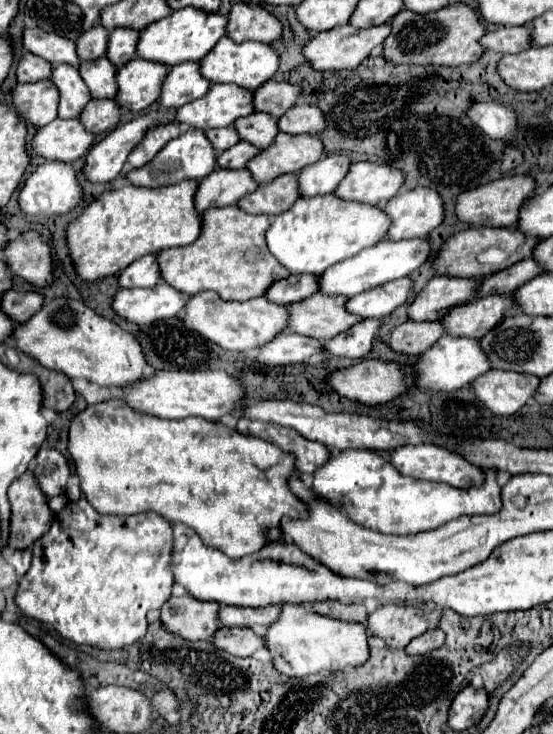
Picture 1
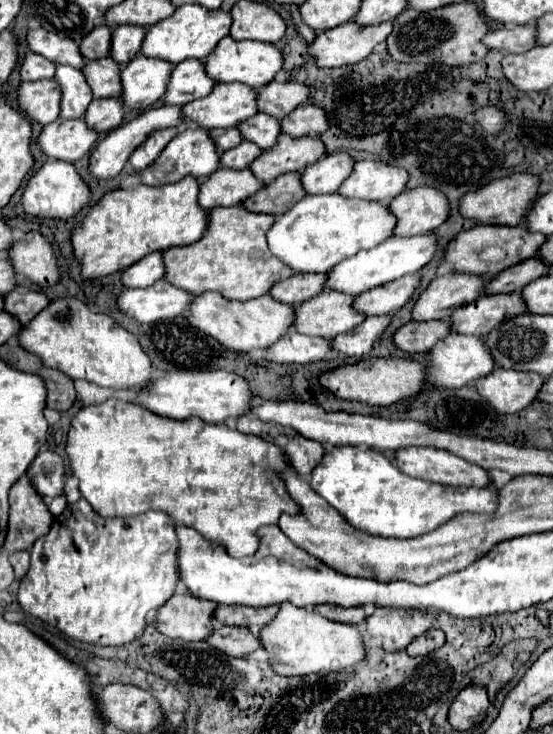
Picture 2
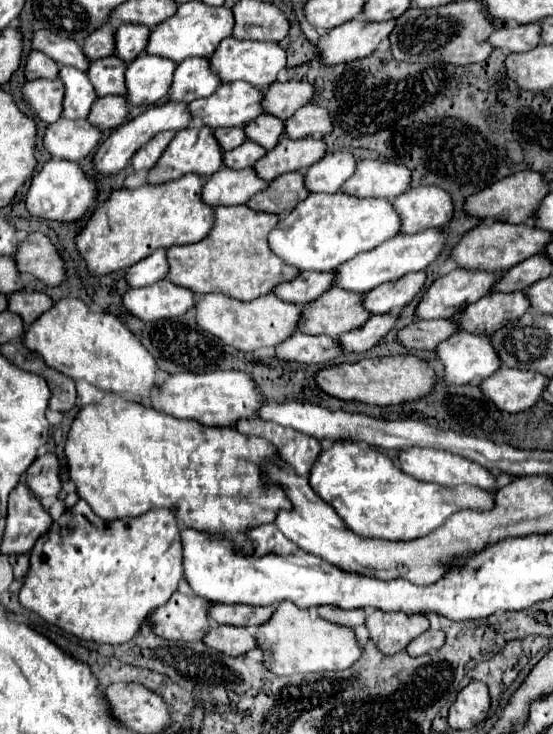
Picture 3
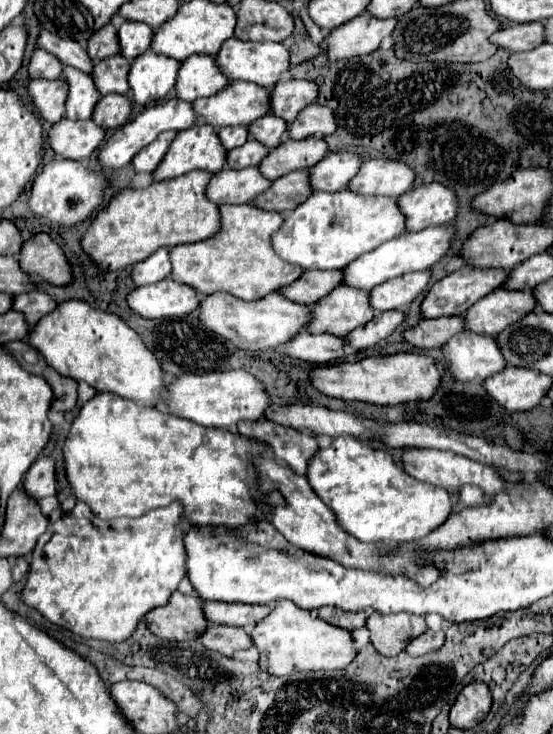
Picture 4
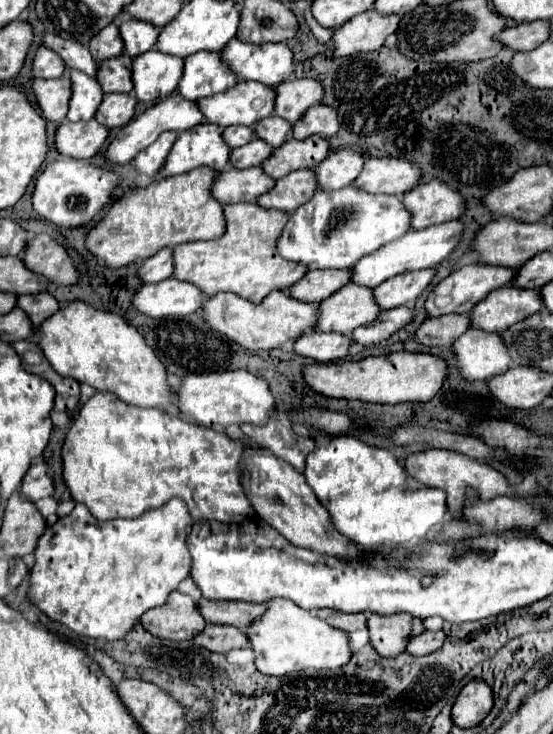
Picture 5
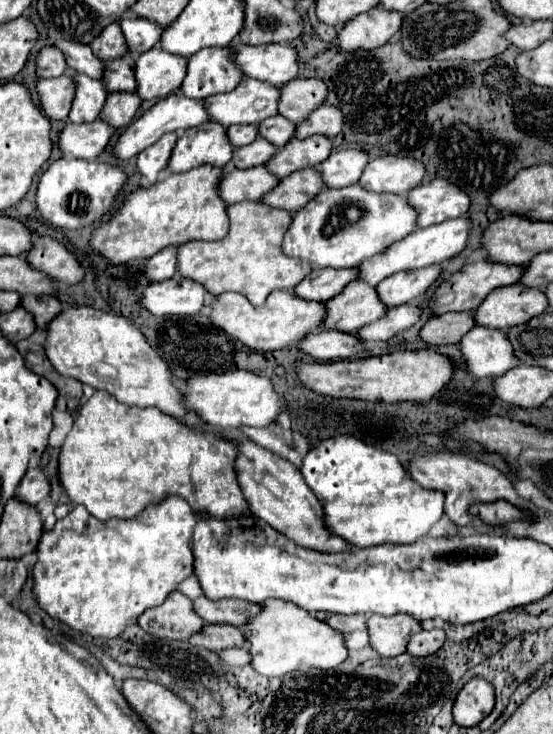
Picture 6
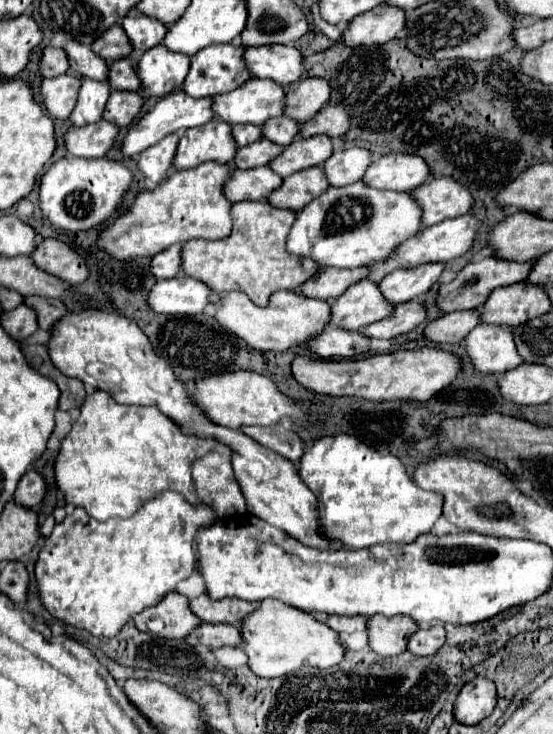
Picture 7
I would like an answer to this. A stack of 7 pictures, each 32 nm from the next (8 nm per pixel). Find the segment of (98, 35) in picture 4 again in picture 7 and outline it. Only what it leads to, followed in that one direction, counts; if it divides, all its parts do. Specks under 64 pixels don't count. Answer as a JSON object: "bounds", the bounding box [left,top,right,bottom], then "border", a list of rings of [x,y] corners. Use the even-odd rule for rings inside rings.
{"bounds":[92,24,132,62],"border":[[[114,24],[100,38],[94,40],[92,52],[104,58],[106,62],[110,62],[110,60],[120,60],[122,56],[128,56],[132,48],[130,48],[130,42],[126,40],[126,34],[122,32],[122,26]]]}

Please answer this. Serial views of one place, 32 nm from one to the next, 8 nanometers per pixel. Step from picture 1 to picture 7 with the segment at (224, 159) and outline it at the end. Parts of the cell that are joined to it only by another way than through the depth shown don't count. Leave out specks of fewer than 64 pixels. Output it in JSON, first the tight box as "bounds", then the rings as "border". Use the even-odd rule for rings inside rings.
{"bounds":[234,138,282,170],"border":[[[262,138],[262,140],[256,140],[254,144],[248,144],[246,148],[238,148],[236,156],[234,156],[234,166],[240,168],[240,170],[266,166],[280,152],[282,152],[282,146]]]}

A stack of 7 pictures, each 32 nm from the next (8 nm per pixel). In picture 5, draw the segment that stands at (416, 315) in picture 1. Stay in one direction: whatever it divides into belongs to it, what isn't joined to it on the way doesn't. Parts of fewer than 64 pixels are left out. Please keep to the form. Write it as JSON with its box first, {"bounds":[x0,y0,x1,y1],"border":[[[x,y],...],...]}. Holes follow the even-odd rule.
{"bounds":[424,264,514,318],"border":[[[470,264],[470,266],[462,266],[460,270],[452,272],[450,276],[446,276],[442,282],[438,282],[434,286],[434,290],[430,292],[430,296],[424,302],[424,310],[428,316],[436,318],[436,316],[444,316],[444,314],[468,314],[474,304],[478,304],[484,296],[488,296],[492,290],[510,284],[510,280],[514,278],[514,270],[508,268],[498,268],[498,266],[482,266],[482,264]]]}

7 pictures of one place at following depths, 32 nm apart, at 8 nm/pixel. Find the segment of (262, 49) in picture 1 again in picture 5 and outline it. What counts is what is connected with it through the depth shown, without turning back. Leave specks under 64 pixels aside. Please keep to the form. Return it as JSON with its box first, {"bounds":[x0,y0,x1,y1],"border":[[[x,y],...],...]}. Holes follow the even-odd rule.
{"bounds":[220,38,294,88],"border":[[[232,38],[220,54],[222,62],[234,72],[236,78],[256,80],[270,88],[278,86],[288,74],[294,72],[292,50],[284,42],[250,44]]]}

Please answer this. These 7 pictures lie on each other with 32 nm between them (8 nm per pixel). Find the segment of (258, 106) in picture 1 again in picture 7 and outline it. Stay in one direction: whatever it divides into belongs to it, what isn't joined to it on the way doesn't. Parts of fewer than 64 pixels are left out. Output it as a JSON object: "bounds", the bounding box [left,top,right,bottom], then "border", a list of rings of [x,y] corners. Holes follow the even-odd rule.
{"bounds":[284,78,330,124],"border":[[[304,78],[286,88],[284,96],[284,114],[298,124],[306,122],[318,108],[328,102],[330,86],[322,78]]]}

